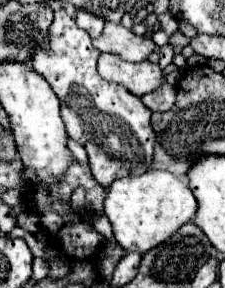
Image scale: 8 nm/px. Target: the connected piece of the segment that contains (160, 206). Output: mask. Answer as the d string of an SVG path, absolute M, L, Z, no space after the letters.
M146 171L140 177L114 181L104 199L104 213L112 223L114 239L124 251L146 253L164 243L196 215L196 197L184 179L168 171Z

